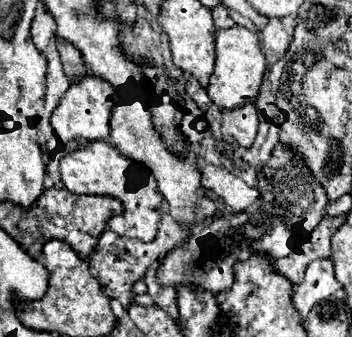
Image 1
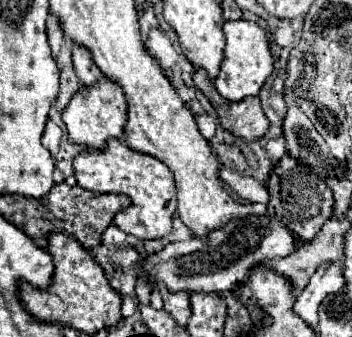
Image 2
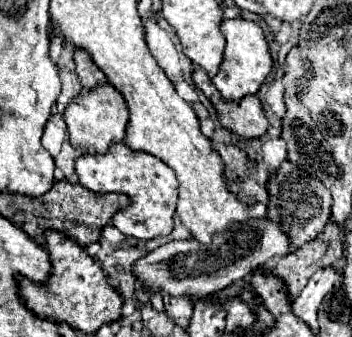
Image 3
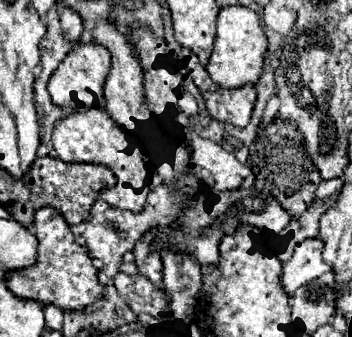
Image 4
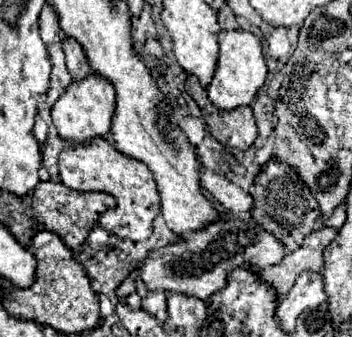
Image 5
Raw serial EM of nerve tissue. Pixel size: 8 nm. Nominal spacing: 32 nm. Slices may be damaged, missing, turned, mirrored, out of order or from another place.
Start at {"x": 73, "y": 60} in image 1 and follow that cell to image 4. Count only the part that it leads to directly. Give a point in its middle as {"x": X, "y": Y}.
{"x": 71, "y": 22}

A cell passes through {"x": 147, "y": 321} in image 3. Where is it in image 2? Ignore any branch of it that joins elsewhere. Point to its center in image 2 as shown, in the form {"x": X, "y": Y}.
{"x": 167, "y": 332}

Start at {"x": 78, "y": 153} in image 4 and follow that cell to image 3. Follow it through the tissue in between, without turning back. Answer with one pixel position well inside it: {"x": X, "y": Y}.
{"x": 151, "y": 186}

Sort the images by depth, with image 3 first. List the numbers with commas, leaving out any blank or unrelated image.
3, 2, 5, 1, 4

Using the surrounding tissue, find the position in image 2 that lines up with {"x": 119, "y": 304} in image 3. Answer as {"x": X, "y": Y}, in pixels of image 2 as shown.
{"x": 119, "y": 304}

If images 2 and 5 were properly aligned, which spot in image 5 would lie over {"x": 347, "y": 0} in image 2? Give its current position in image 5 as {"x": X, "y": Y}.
{"x": 343, "y": 14}

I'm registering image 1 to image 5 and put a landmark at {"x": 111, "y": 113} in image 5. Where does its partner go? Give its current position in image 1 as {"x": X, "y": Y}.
{"x": 111, "y": 116}

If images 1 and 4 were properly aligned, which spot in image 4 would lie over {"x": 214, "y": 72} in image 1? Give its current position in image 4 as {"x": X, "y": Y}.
{"x": 213, "y": 48}

